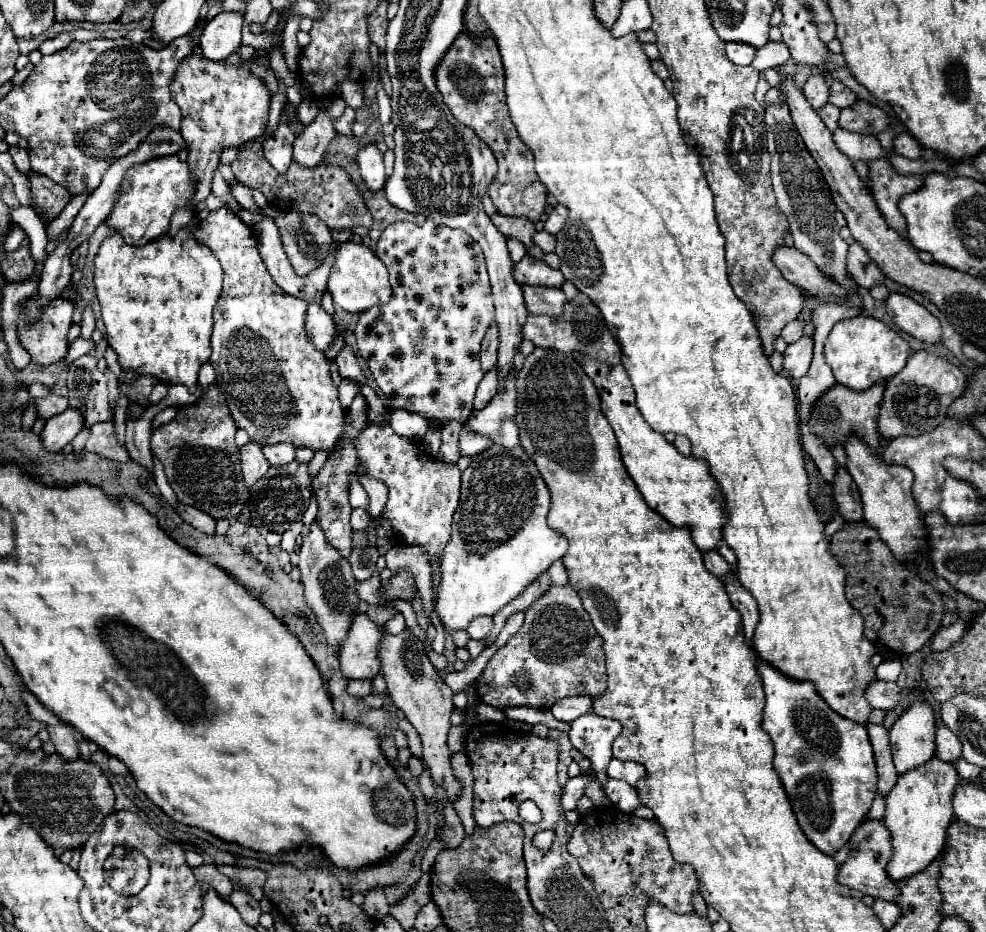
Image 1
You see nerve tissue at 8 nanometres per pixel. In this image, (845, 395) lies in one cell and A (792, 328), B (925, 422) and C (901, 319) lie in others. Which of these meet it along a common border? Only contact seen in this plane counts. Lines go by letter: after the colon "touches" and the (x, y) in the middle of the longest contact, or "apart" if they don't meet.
A: apart
B: touches (878, 412)
C: apart

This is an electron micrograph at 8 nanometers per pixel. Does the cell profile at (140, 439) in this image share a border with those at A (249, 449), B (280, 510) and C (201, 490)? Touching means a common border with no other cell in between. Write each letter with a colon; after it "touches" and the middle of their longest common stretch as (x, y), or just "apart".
A: apart
B: apart
C: touches (150, 444)

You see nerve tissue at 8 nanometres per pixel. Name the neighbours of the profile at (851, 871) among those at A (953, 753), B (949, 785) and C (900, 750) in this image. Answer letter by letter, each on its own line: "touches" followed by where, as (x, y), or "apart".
A: apart
B: touches (892, 852)
C: apart

